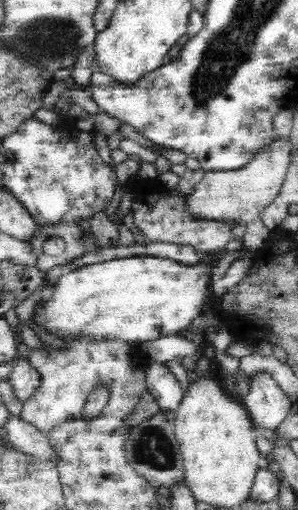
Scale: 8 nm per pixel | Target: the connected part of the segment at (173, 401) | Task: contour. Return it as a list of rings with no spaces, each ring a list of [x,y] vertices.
[[[151,361],[143,368],[143,372],[148,392],[154,397],[160,410],[163,412],[176,411],[184,397],[184,392],[175,375],[164,363],[157,361]]]

